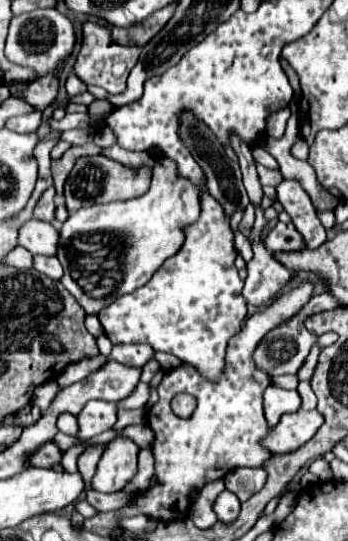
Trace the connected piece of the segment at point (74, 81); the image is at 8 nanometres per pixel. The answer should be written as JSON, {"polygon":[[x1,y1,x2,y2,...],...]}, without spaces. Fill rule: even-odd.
{"polygon":[[70,75,68,81,66,81,66,93,68,97,74,97,78,93,84,93,86,91,86,83,82,83,76,75]]}

